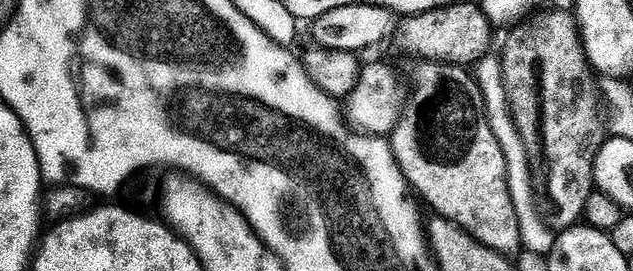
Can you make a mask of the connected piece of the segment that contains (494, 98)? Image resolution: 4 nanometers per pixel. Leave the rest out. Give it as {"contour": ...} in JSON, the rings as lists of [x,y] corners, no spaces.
{"contour":[[[486,56],[476,66],[476,77],[480,88],[486,86],[484,92],[484,104],[488,112],[488,120],[492,124],[492,132],[504,152],[506,171],[508,172],[508,188],[512,196],[512,204],[516,208],[516,216],[520,224],[520,236],[522,237],[522,250],[530,254],[549,255],[556,243],[555,233],[549,225],[546,226],[538,219],[538,206],[534,203],[534,182],[530,179],[530,154],[526,151],[526,142],[510,115],[512,99],[506,94],[505,81],[502,79],[502,64],[497,57]]]}

